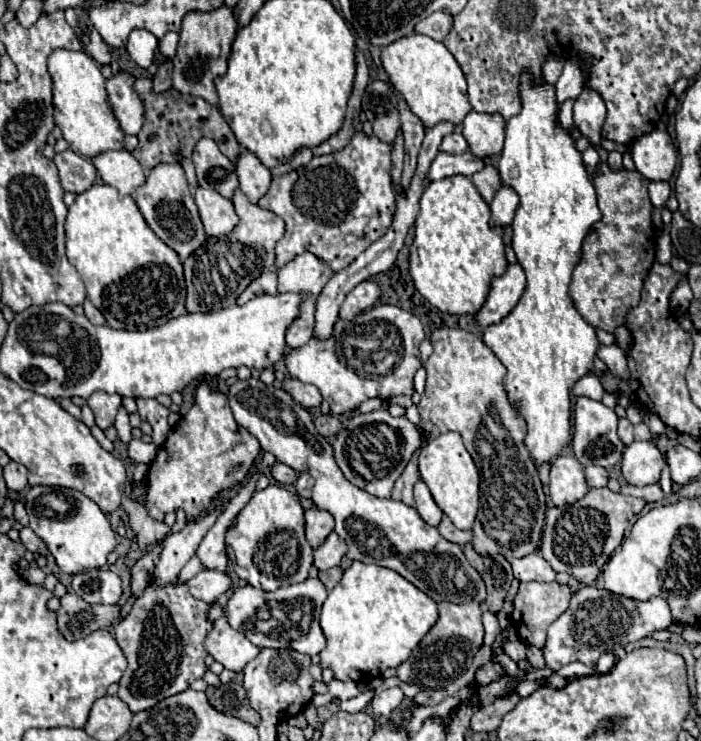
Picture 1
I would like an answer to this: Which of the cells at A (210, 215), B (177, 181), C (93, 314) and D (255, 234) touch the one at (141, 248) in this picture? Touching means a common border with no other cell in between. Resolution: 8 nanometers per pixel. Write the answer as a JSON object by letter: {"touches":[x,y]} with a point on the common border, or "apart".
{"A":"apart","B":{"touches":[153,230]},"C":{"touches":[98,309]},"D":{"touches":[185,289]}}

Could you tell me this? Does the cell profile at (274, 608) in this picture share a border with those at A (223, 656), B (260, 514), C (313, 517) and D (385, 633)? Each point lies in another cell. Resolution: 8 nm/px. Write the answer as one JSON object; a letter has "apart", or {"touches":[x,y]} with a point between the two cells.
{"A":{"touches":[241,633]},"B":{"touches":[273,590]},"C":"apart","D":{"touches":[321,626]}}

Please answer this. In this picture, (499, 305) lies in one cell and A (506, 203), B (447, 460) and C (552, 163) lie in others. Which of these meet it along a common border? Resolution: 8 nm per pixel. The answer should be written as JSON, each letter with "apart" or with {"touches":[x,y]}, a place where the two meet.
{"A":"apart","B":"apart","C":{"touches":[519,298]}}

